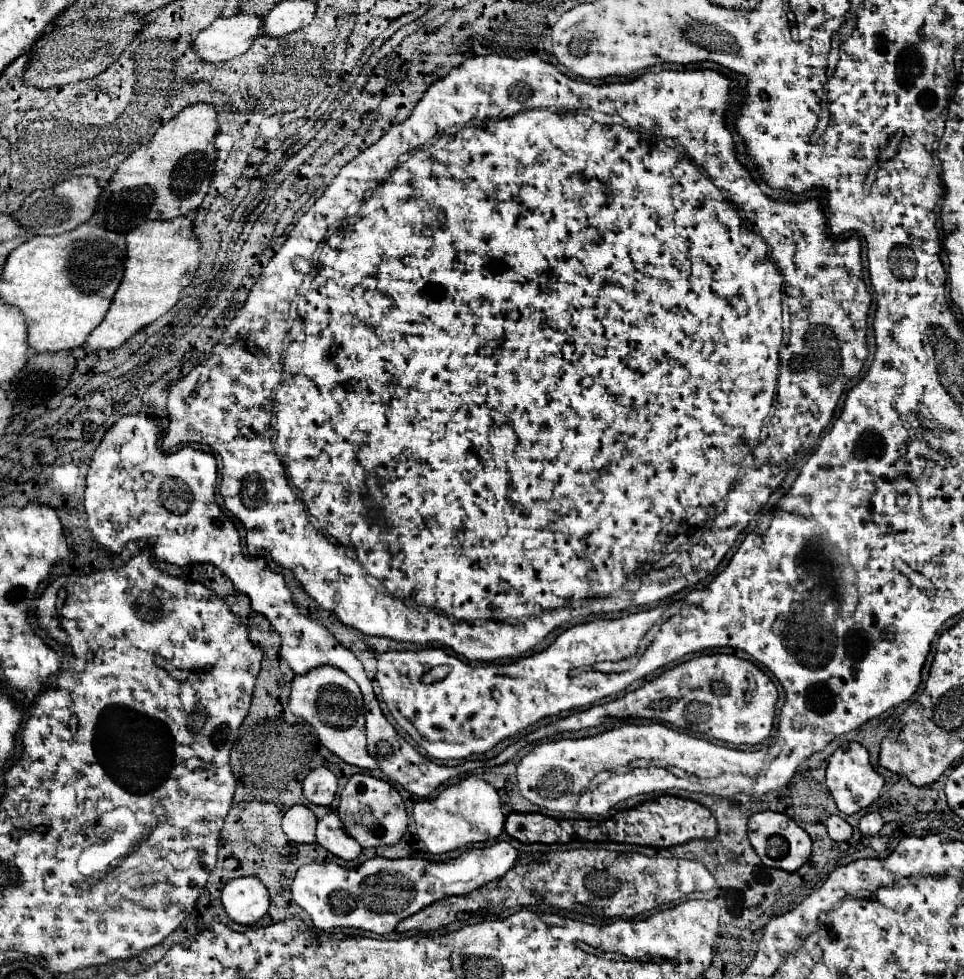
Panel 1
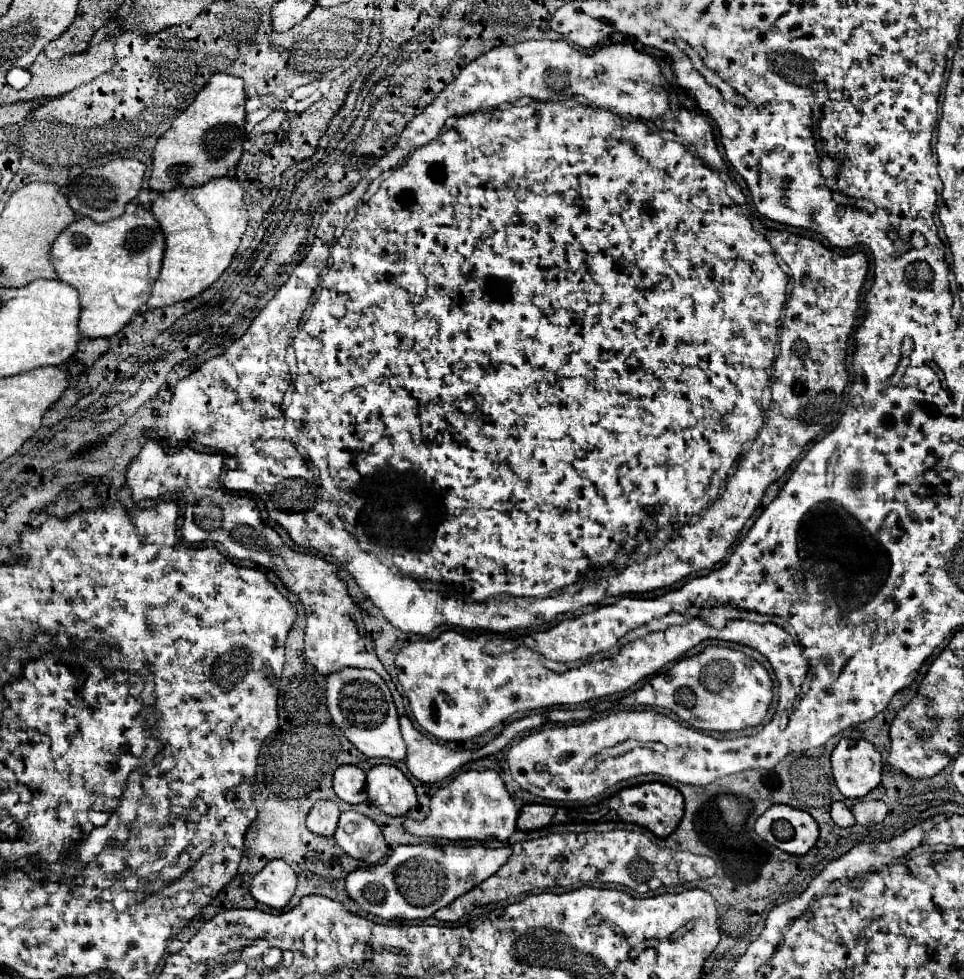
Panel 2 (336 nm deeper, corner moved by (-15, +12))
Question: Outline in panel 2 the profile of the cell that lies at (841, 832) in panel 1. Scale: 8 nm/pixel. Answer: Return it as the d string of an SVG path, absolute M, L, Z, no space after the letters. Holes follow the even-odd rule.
M842 801L832 803L830 817L832 817L832 821L834 821L838 827L850 827L850 825L854 825L854 823L856 823L856 821L854 821L854 817L852 817L852 813L850 813L850 809L848 809Z

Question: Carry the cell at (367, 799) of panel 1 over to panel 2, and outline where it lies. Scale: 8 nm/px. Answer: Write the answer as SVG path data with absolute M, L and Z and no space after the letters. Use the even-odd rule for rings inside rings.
M376 765L366 773L370 801L386 815L406 815L416 805L416 791L406 775L394 765Z

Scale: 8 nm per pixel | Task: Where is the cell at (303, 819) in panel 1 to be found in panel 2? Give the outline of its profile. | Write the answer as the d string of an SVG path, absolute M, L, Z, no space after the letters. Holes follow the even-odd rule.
M318 801L308 813L308 829L316 835L332 837L338 827L340 809L334 801Z

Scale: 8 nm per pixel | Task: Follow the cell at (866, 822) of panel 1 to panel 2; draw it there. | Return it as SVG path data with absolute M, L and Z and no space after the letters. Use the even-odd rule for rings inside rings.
M858 801L856 805L850 807L856 823L860 825L872 825L880 823L886 817L886 803L884 801Z

